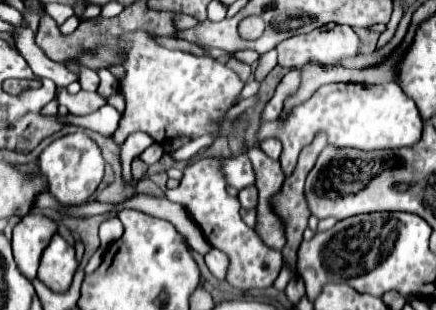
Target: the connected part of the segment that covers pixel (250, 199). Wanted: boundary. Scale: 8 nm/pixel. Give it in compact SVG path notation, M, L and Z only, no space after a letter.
M246 186L246 188L242 188L240 194L238 194L238 200L240 200L240 204L246 206L246 208L256 206L256 204L258 204L258 190L256 190L256 186Z

